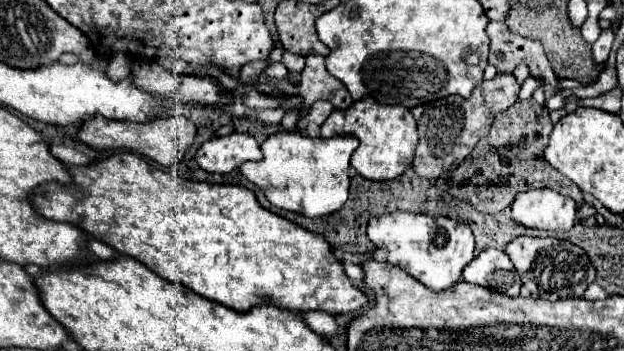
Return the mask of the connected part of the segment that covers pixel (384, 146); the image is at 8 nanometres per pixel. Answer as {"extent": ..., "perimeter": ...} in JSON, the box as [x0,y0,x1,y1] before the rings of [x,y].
{"extent":[321,99,419,181],"perimeter":[[[375,99],[355,101],[343,111],[335,109],[321,125],[321,137],[333,135],[353,135],[359,139],[359,147],[351,155],[351,167],[369,181],[395,179],[405,169],[409,169],[419,141],[417,123],[409,109],[401,105],[381,105]]]}

